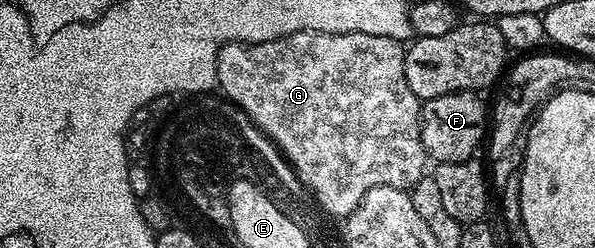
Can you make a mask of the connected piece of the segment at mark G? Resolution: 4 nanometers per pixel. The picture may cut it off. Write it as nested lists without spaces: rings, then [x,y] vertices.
[[[293,33],[255,45],[223,45],[218,52],[217,88],[280,148],[320,208],[333,219],[345,219],[374,187],[409,191],[427,172],[426,148],[420,139],[422,102],[404,79],[405,58],[403,42],[384,35]]]

